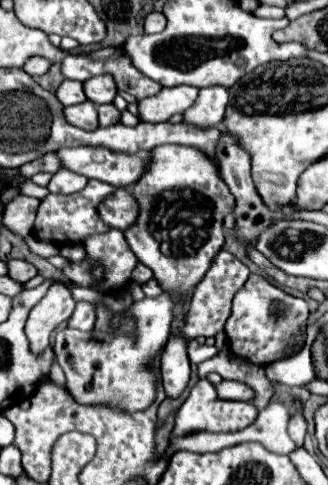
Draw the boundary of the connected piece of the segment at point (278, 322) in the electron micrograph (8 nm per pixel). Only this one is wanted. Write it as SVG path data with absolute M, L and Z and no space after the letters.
M251 274L249 280L243 284L243 288L235 294L235 298L233 298L233 312L231 312L231 316L229 316L227 324L225 324L225 334L227 334L227 340L229 340L229 350L237 358L243 358L243 360L247 360L251 364L259 364L259 366L267 366L271 362L283 360L283 358L289 356L289 350L299 352L305 346L307 334L303 330L305 330L307 316L309 316L307 300L295 298L295 296L283 292L281 288L269 284L263 276Z

